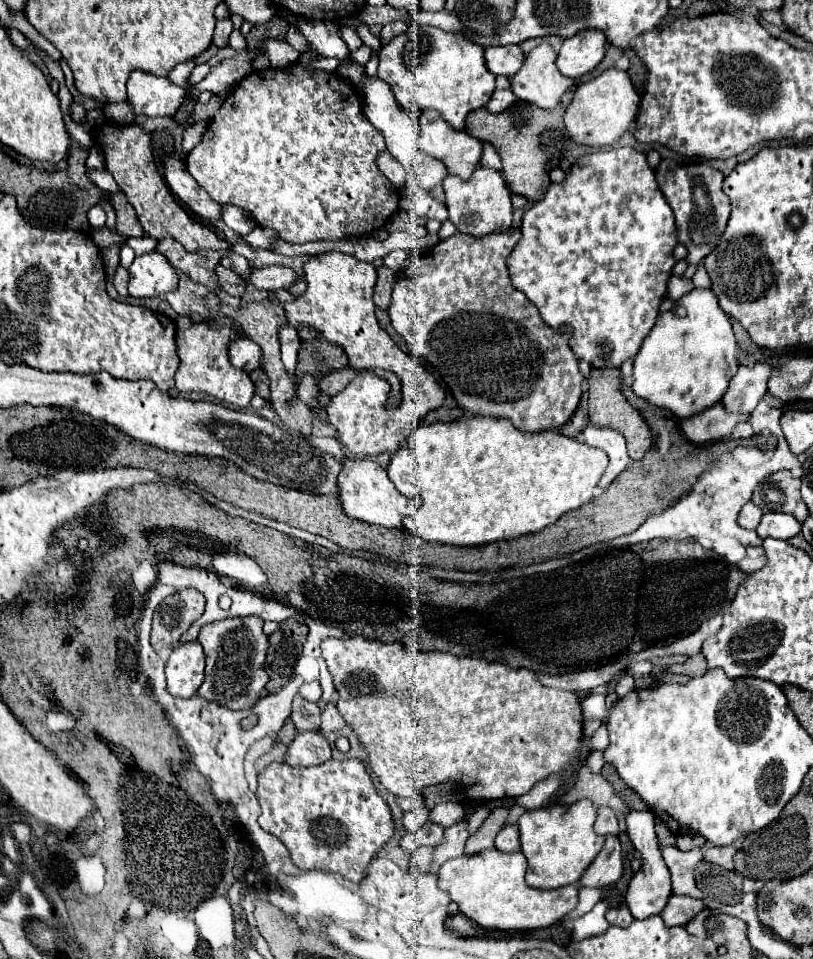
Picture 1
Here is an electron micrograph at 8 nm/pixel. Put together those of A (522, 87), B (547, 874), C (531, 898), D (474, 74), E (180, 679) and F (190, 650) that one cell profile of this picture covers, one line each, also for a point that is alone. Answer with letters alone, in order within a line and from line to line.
A
B
C
D
E F

